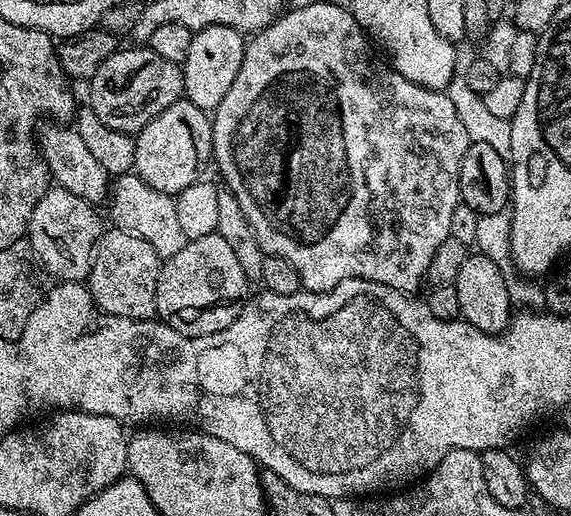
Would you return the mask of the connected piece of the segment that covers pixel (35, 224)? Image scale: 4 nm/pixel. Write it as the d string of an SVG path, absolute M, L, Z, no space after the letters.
M57 184L51 185L40 200L40 204L36 204L30 221L28 241L33 257L37 259L40 266L40 261L42 261L43 268L48 273L55 274L55 279L64 282L82 282L90 274L94 248L104 233L104 225L102 226L102 222L94 210L97 209L91 203L80 200L80 196L72 196L72 192L68 192L64 187Z

